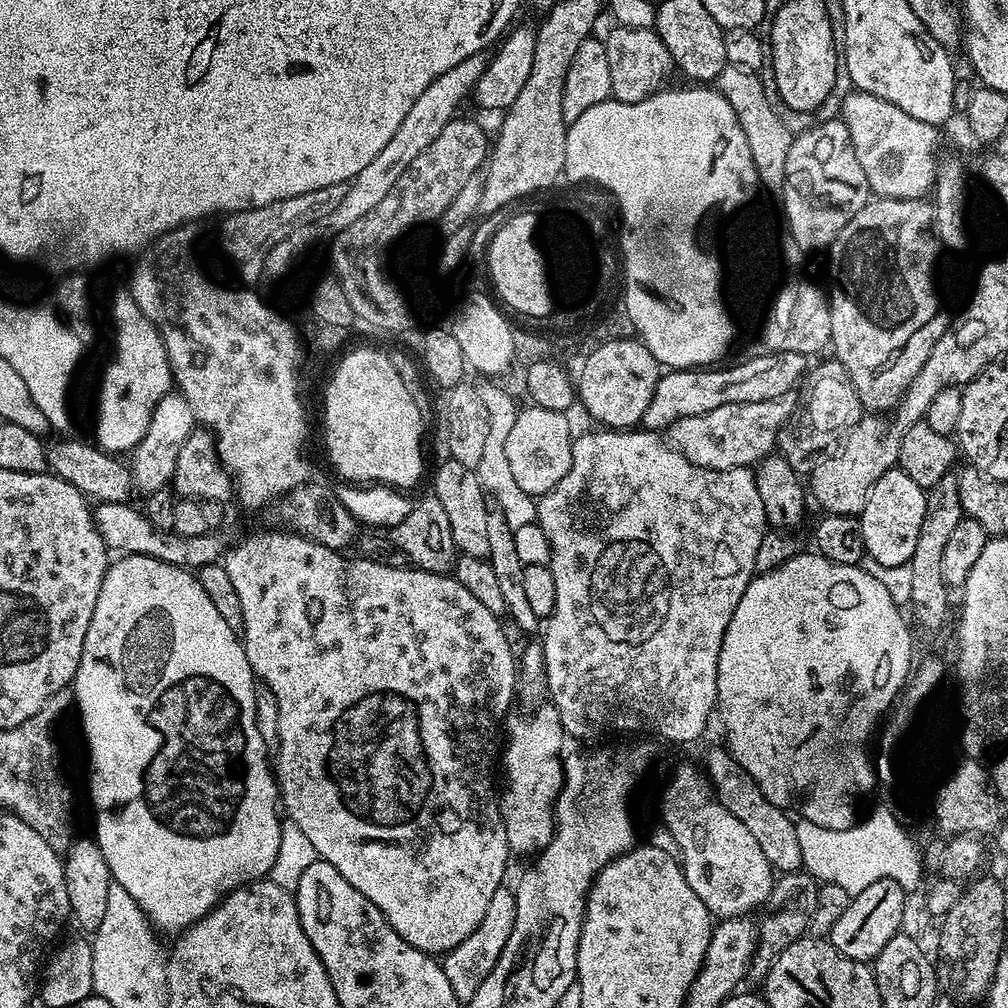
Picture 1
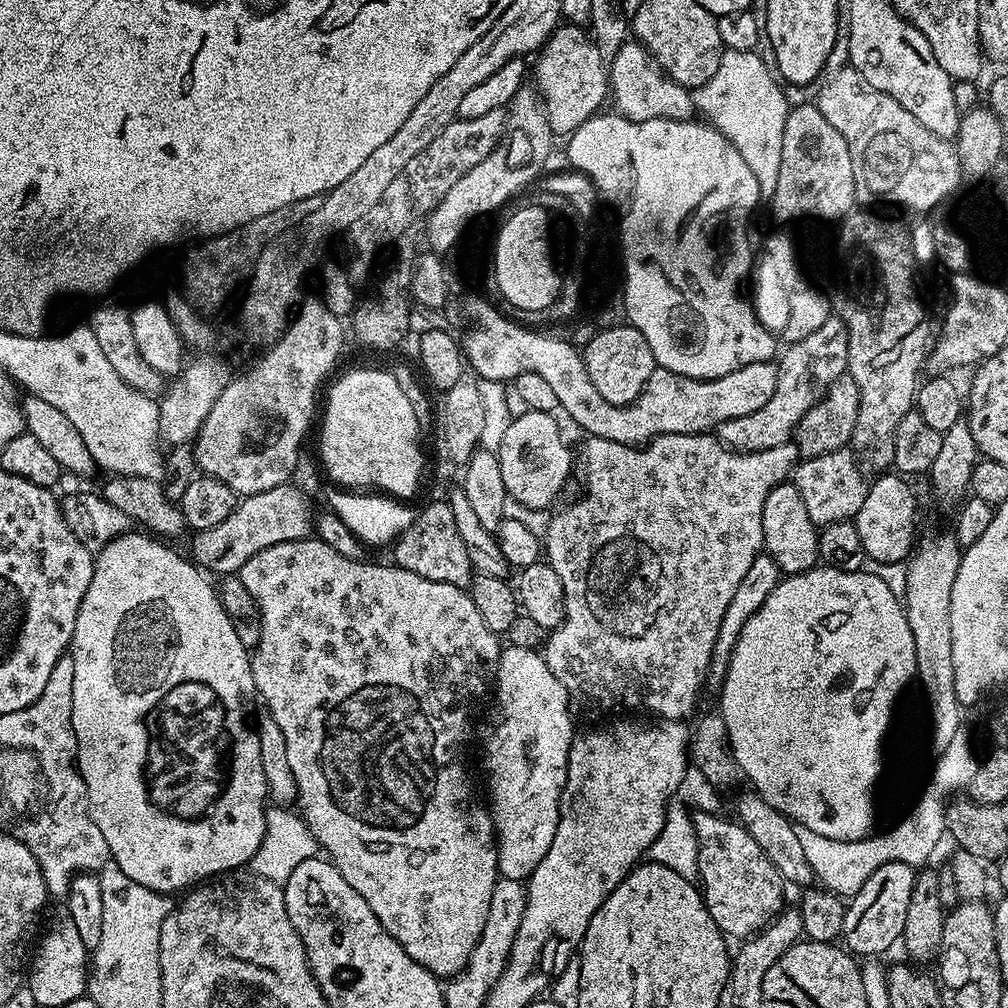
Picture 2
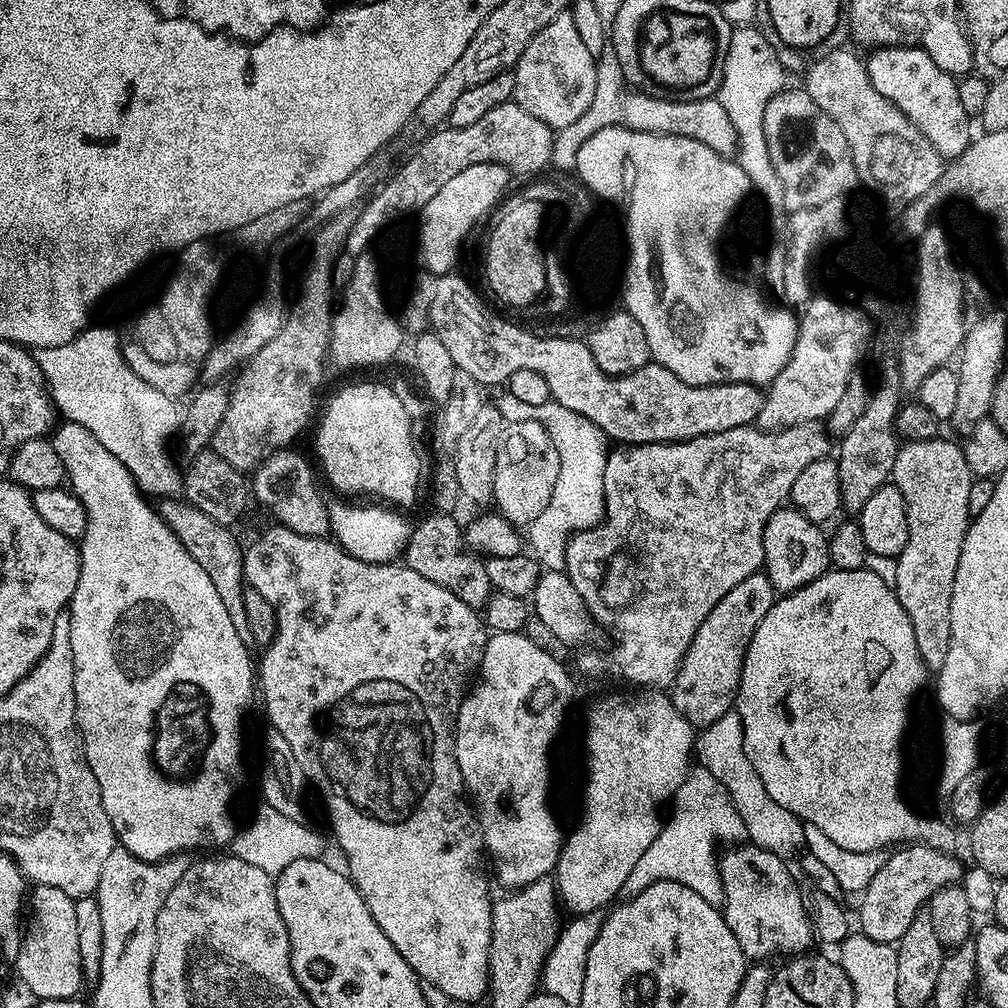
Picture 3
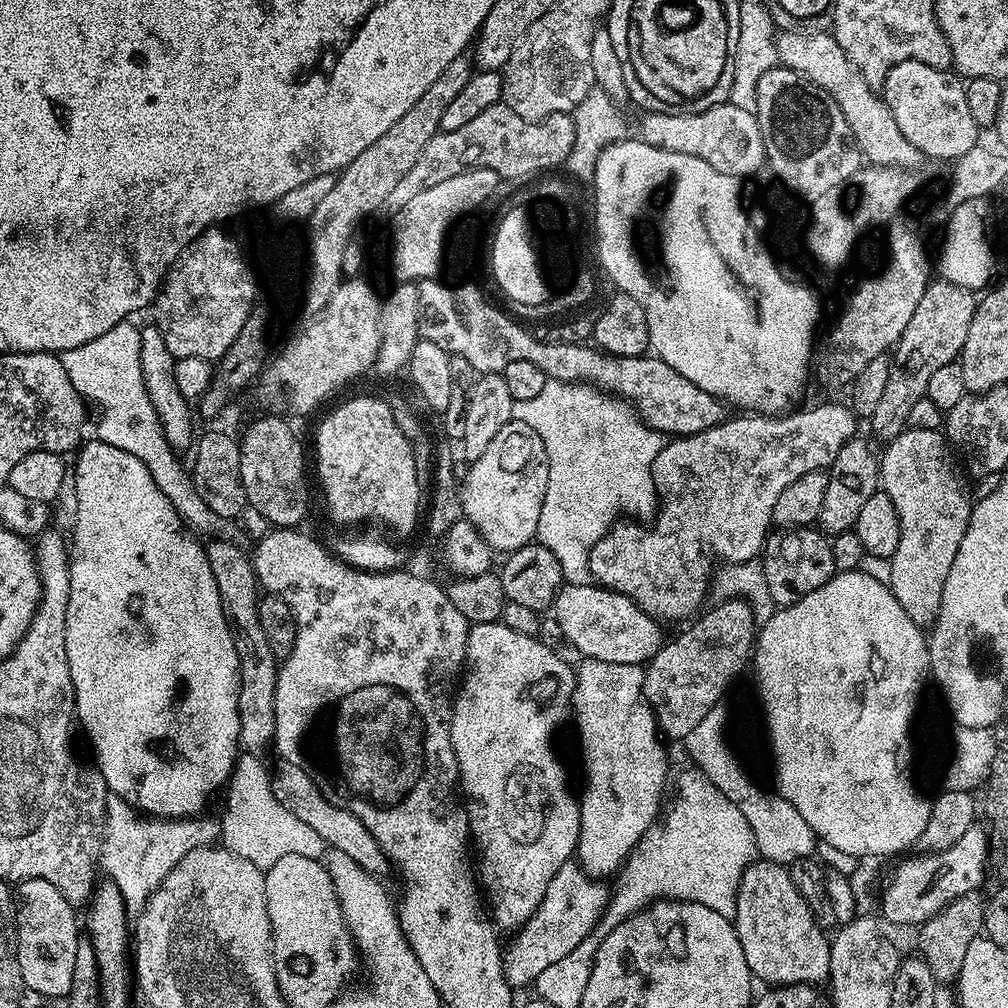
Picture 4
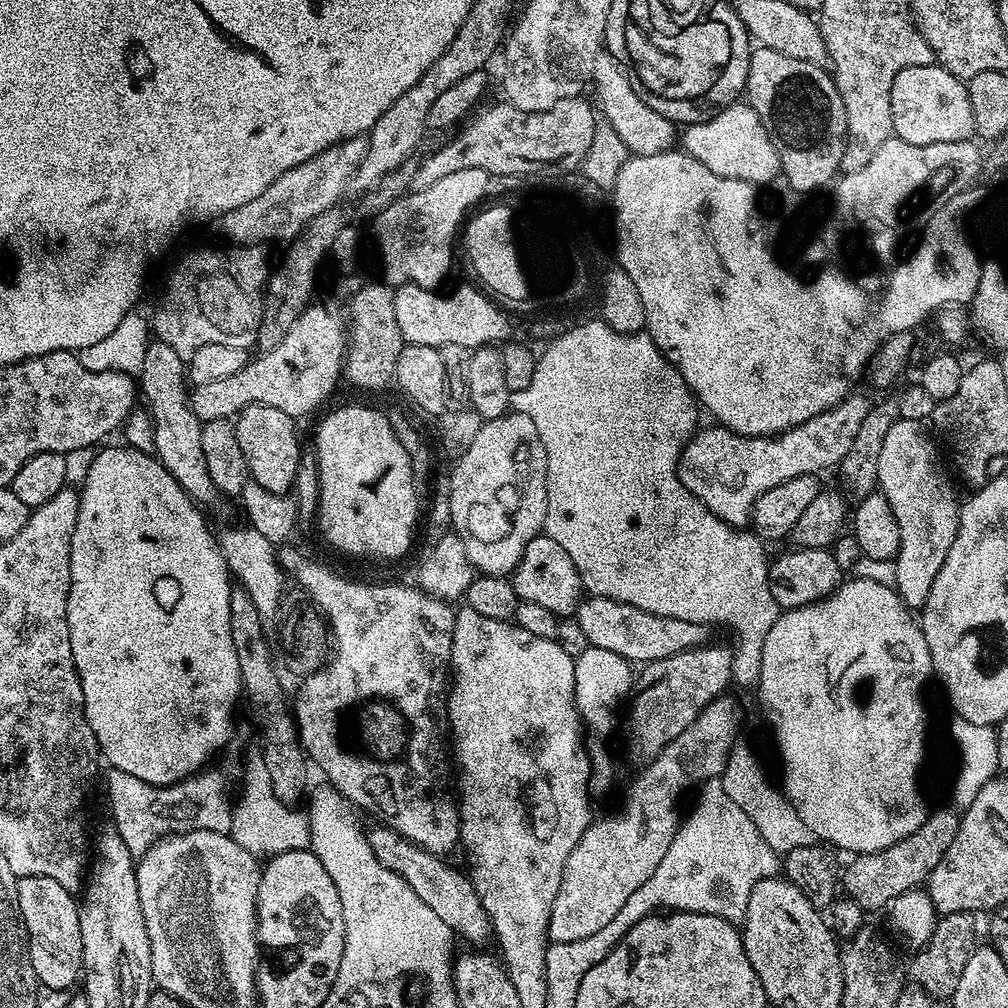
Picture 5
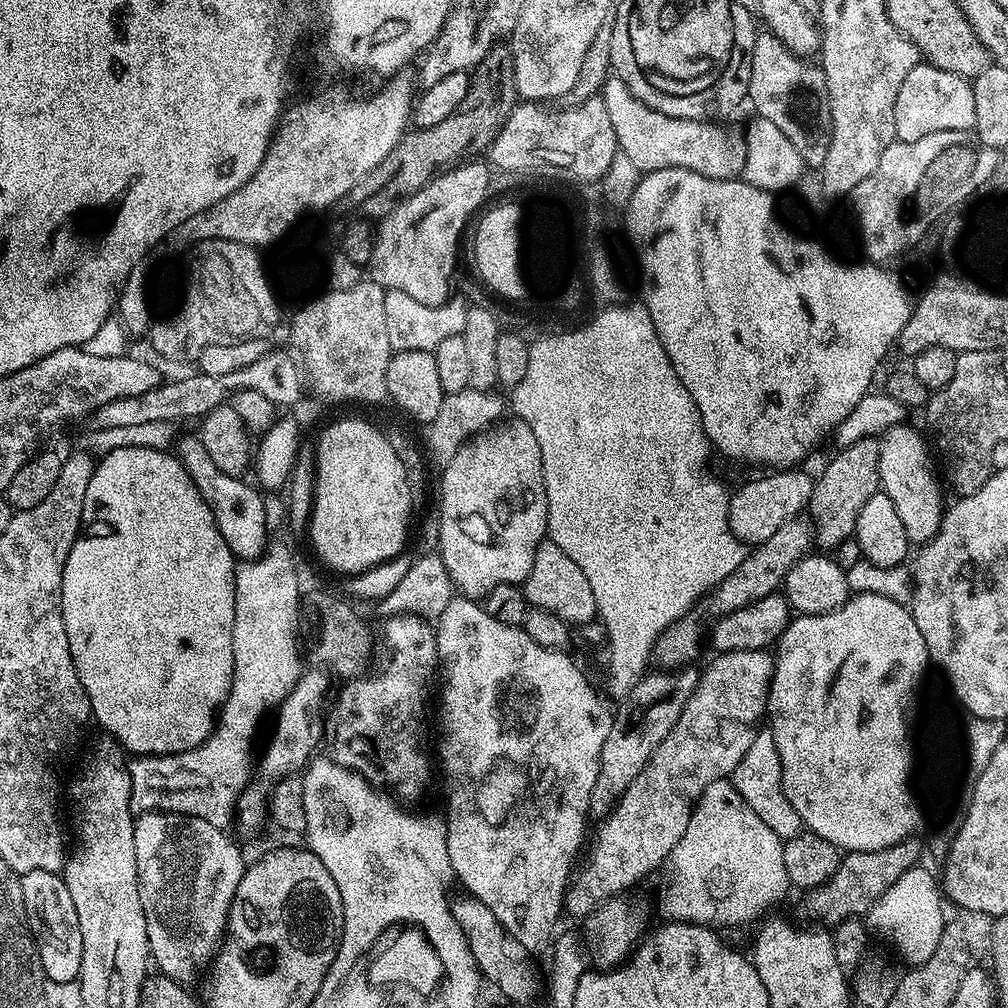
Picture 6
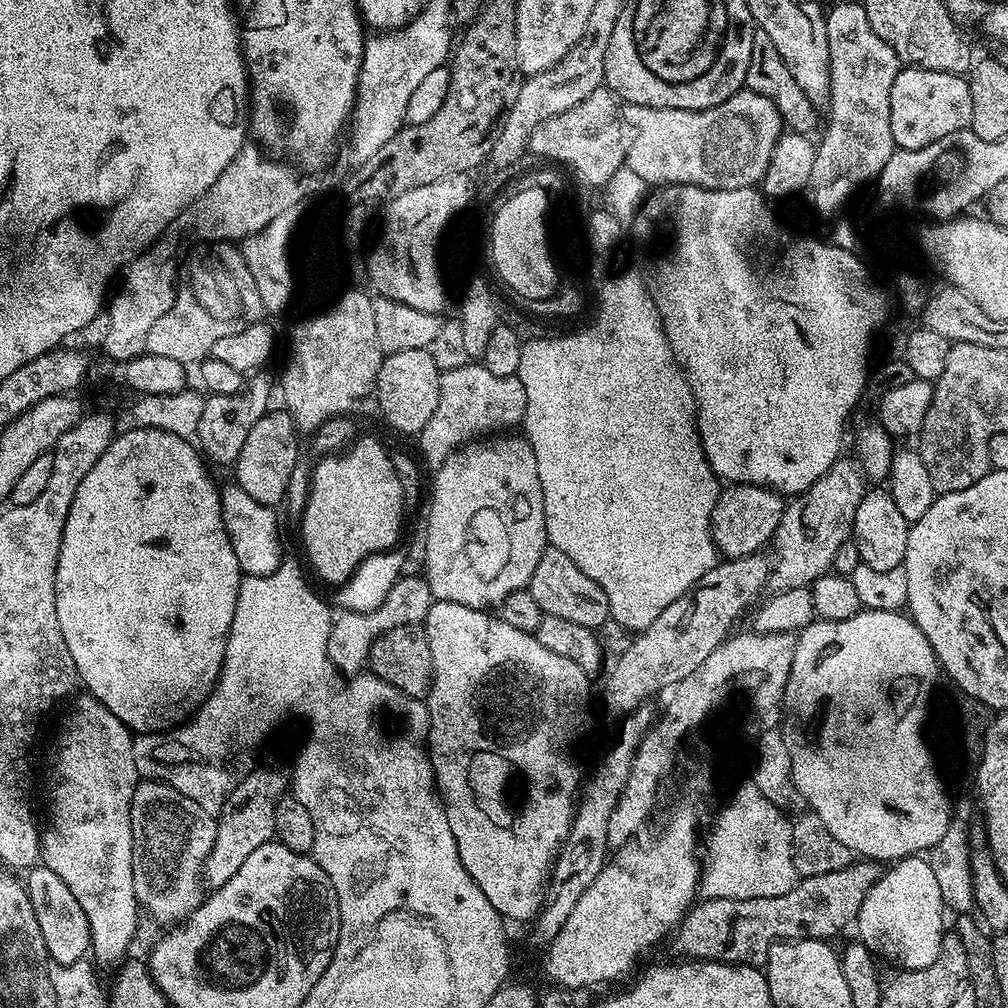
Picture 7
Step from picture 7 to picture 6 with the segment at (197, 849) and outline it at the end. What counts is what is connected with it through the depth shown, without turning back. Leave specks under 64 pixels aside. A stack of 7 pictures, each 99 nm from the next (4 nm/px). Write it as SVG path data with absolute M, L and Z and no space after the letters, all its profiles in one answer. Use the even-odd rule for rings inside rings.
M144 810L135 817L134 820L134 858L136 859L136 869L138 870L138 894L142 896L142 910L146 914L146 934L148 935L148 951L163 975L172 980L176 980L180 985L191 985L191 980L200 971L207 969L215 961L216 953L220 951L220 945L224 943L226 929L228 926L228 912L232 908L232 902L236 899L238 886L244 883L244 869L246 859L240 853L240 848L228 837L229 833L218 826L210 826L197 816L181 816L178 812L166 812L163 810Z

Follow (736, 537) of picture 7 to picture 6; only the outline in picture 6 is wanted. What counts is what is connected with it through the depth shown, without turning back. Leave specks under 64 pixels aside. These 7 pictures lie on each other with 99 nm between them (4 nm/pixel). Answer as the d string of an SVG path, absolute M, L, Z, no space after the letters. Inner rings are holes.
M772 470L769 476L748 480L737 492L731 493L728 501L728 529L746 546L766 542L786 522L797 519L807 509L812 497L813 477L800 470Z

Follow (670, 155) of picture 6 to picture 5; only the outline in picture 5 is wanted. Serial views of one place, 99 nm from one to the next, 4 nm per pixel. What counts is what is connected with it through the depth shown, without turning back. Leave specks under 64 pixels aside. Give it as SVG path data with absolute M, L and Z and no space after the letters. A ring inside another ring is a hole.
M606 50L600 51L598 58L594 58L594 70L590 84L593 89L596 87L597 101L595 100L595 103L598 105L598 112L603 123L609 124L614 130L614 134L618 134L618 138L622 138L622 142L626 142L629 153L649 156L667 152L677 143L677 125L662 114L650 110L650 106L646 106L646 102L642 102L642 98L638 98L638 94L634 94L623 68Z

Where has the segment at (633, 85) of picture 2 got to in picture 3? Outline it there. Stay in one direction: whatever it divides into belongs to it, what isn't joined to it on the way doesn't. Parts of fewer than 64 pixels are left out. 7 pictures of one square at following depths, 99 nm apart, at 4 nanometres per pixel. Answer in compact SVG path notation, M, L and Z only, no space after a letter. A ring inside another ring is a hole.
M639 90L627 93L623 102L623 125L635 132L658 133L662 136L694 138L710 146L718 154L731 157L740 141L734 122L716 98L707 100L670 100L668 97L651 96Z

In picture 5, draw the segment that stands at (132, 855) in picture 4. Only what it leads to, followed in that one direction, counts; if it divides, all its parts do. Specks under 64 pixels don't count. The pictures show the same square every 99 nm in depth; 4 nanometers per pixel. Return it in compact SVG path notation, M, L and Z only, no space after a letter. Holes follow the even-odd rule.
M115 770L109 771L108 776L108 804L112 807L112 820L114 831L120 835L122 842L133 852L139 853L142 848L140 844L140 808L152 812L148 816L148 828L156 834L148 832L144 836L145 845L155 844L158 837L163 838L169 834L178 832L191 832L193 829L221 831L225 834L232 830L232 809L233 803L230 798L230 788L222 788L216 780L210 782L210 778L202 778L202 770L195 776L180 781L178 784L167 785L163 789L164 796L168 800L176 800L165 812L164 800L160 797L159 787L143 784L138 778L134 778L125 772ZM230 798L230 800L229 800ZM184 800L184 804L182 801Z

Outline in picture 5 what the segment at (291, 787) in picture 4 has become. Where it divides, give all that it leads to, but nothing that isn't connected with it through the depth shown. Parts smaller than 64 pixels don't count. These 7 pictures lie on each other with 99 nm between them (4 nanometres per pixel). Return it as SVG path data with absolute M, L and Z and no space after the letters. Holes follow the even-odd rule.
M376 826L368 832L368 841L375 857L382 862L384 868L394 870L407 883L414 894L434 914L441 918L446 926L451 928L455 937L460 937L473 947L484 946L488 940L493 939L492 923L489 920L488 911L482 906L478 898L477 890L472 884L471 877L465 871L460 871L448 863L442 861L437 853L428 852L417 844L412 844L404 837L387 826Z

